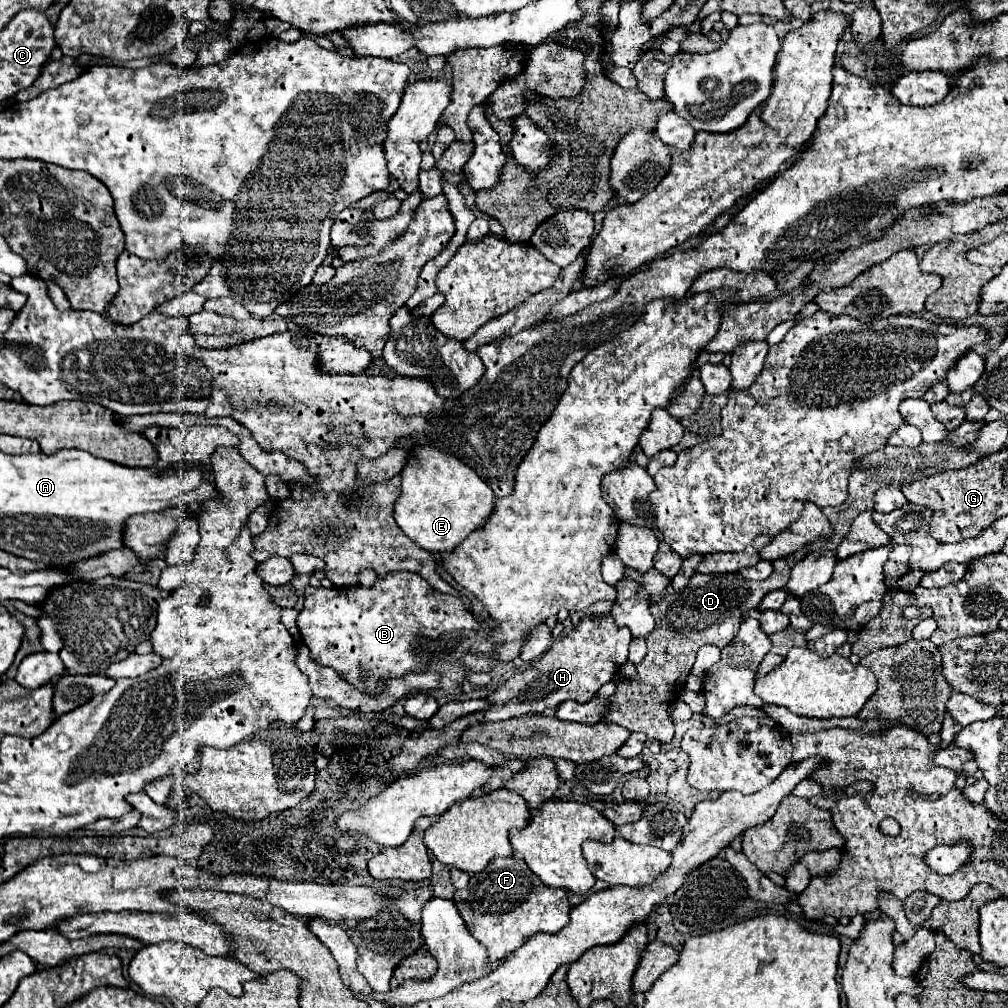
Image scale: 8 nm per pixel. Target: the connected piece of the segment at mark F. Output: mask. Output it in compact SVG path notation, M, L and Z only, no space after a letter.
M518 857L494 859L482 873L470 877L466 889L454 893L454 901L470 935L488 949L490 961L506 959L538 931L556 933L568 923L570 913L566 891L544 885Z

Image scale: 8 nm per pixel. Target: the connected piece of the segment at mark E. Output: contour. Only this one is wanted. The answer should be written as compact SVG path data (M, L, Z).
M414 447L400 473L402 493L394 503L398 527L430 553L452 551L492 513L492 489L462 461L434 447Z

